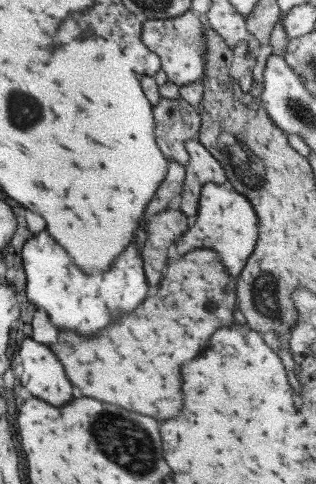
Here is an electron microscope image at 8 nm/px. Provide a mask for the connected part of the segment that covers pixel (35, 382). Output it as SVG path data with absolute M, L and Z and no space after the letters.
M27 338L17 352L23 367L18 383L33 397L39 397L55 407L61 407L73 399L73 385L65 377L63 365L49 347Z

